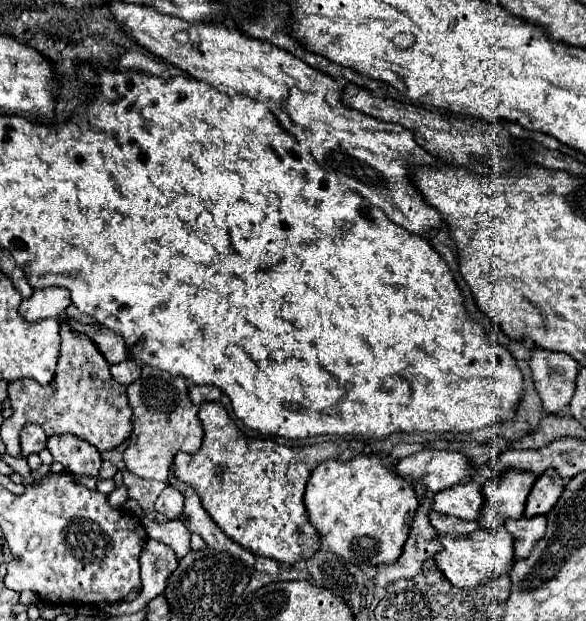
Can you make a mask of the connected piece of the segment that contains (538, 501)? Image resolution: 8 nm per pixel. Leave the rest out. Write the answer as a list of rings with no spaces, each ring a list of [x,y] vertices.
[[[556,471],[554,477],[550,477],[548,473],[540,475],[528,495],[524,517],[530,519],[536,515],[546,515],[556,505],[558,497],[562,495],[562,489],[564,489],[564,481]]]

